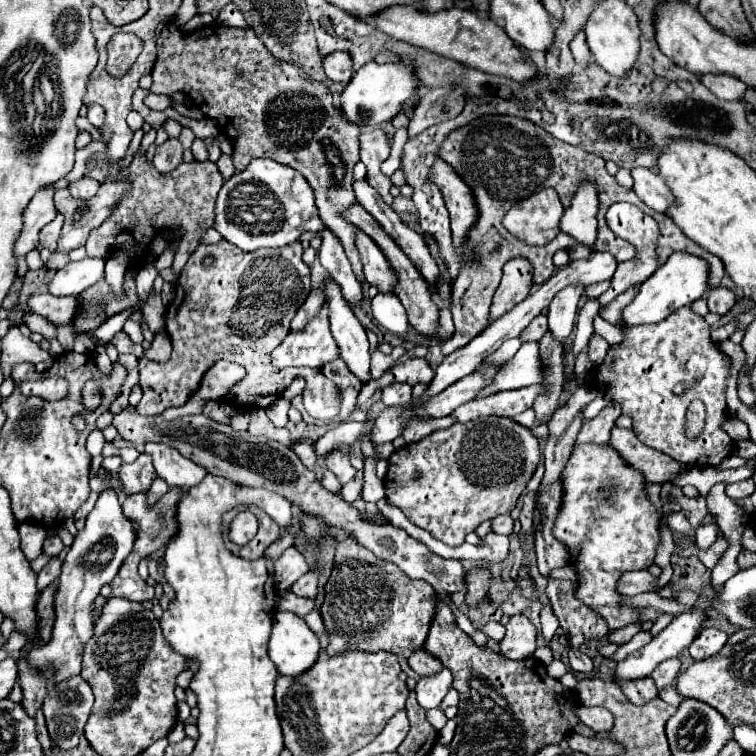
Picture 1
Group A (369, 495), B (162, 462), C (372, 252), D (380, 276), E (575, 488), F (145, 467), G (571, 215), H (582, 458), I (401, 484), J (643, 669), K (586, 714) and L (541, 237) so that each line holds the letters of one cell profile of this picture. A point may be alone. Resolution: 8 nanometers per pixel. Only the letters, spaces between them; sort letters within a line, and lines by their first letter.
A
B
C D
E H
F
G
I
J
K
L

